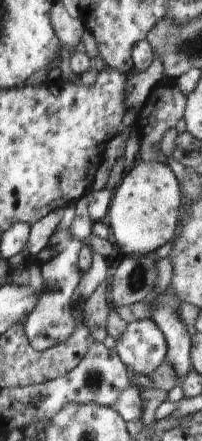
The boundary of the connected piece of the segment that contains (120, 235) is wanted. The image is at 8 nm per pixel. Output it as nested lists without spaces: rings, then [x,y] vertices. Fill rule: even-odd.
[[[138,159],[128,169],[120,185],[116,187],[108,208],[107,218],[110,218],[111,241],[118,244],[128,256],[155,253],[167,242],[174,240],[178,216],[180,216],[180,204],[182,204],[182,192],[179,185],[168,164],[157,161],[143,162]]]

